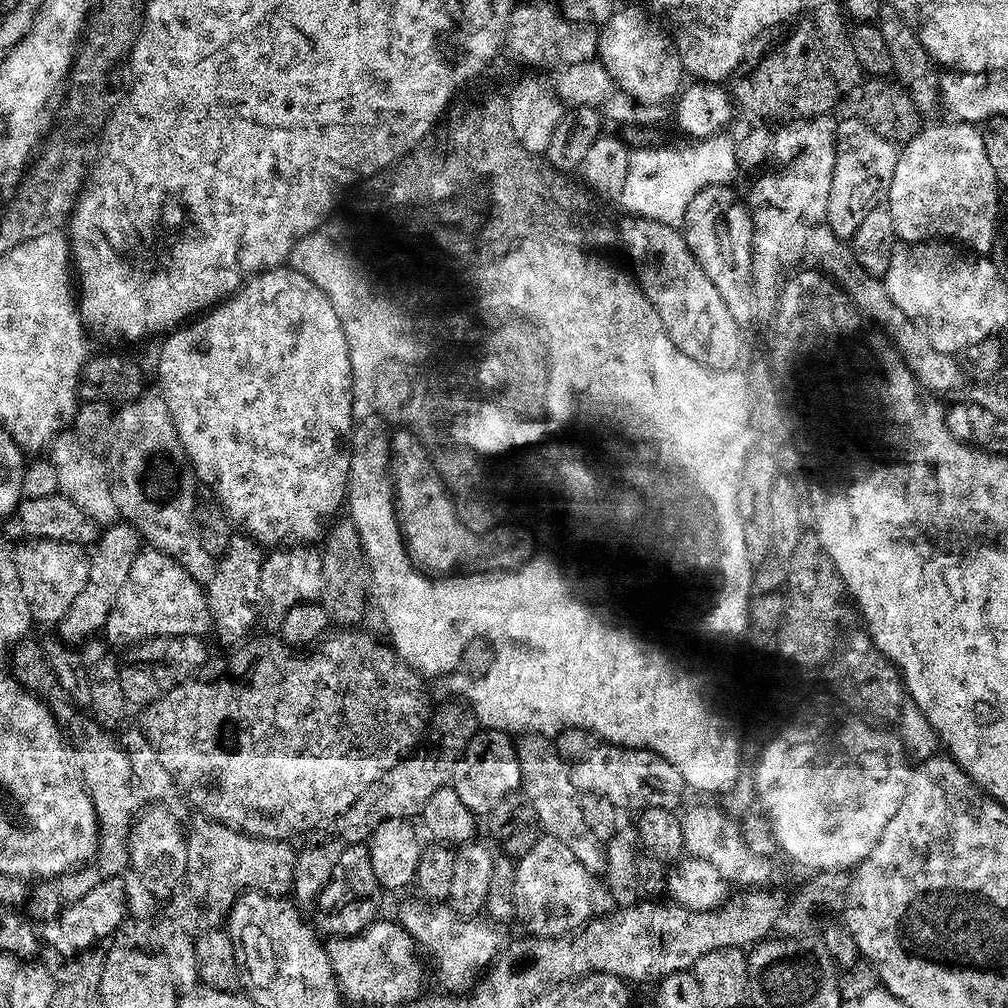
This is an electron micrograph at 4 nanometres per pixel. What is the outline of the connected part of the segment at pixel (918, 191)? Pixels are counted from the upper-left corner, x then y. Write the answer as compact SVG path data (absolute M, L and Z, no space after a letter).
M929 123L913 140L903 145L886 201L890 218L894 218L896 239L910 244L917 244L919 240L941 239L955 242L976 254L988 254L996 240L998 181L990 166L990 158L986 158L984 134L975 123L947 123Z

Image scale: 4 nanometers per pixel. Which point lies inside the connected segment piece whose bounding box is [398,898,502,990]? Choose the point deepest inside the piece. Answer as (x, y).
(460, 947)

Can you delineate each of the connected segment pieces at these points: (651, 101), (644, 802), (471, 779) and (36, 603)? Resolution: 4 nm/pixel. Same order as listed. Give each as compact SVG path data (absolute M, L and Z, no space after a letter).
M632 6L616 11L600 28L597 57L619 91L643 105L659 106L681 91L684 71L671 35L649 13L646 14Z
M567 728L554 738L558 758L570 774L570 782L579 792L606 794L618 810L624 808L657 808L676 810L684 800L686 785L678 766L666 759L659 751L650 748L623 748L621 744L610 744L584 728Z
M484 728L470 738L466 750L462 750L462 758L458 758L458 766L454 766L452 783L458 790L458 798L477 818L488 815L506 794L520 791L520 767L516 753L516 740L509 733L498 728Z
M30 540L15 545L18 582L22 582L22 594L32 611L33 621L55 625L70 610L70 602L78 598L78 590L86 582L88 556L79 544L67 544L61 540Z

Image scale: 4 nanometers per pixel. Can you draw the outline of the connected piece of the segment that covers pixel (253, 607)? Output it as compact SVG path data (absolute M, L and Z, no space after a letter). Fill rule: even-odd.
M234 534L230 538L230 546L218 557L214 578L206 585L208 593L208 609L212 615L211 635L216 635L216 640L223 646L235 646L249 639L251 630L258 624L258 609L260 606L260 591L258 590L258 578L262 578L262 566L264 565L265 549L257 544L247 534Z

